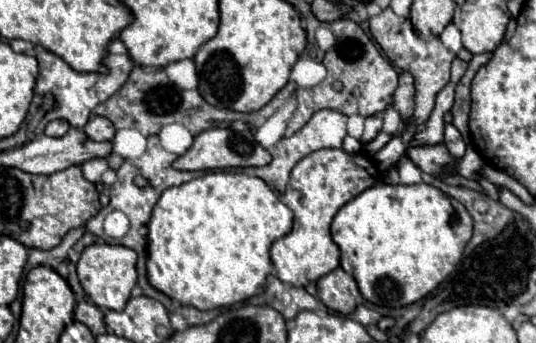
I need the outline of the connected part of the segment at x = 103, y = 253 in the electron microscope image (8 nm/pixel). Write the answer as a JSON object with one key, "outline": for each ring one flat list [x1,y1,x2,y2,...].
{"outline":[[91,244,81,252,77,262,77,276,91,298,91,302,103,310,123,310,131,288,137,284,137,270,135,270,137,254,125,246,111,246,111,244]]}

